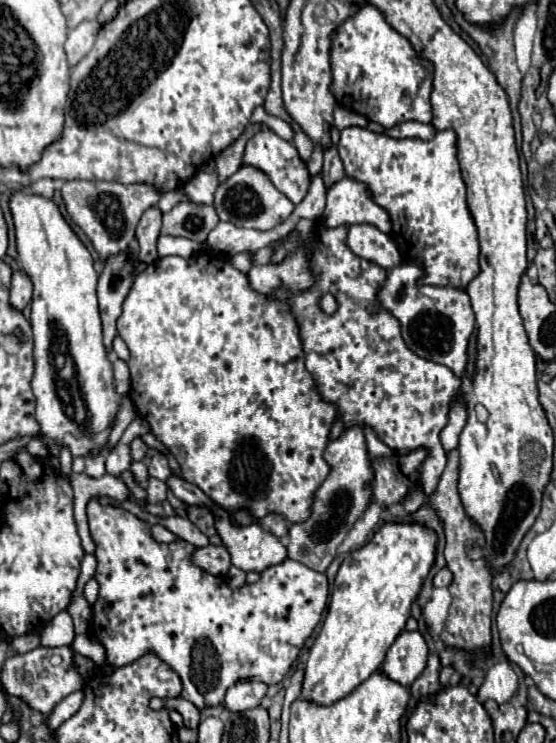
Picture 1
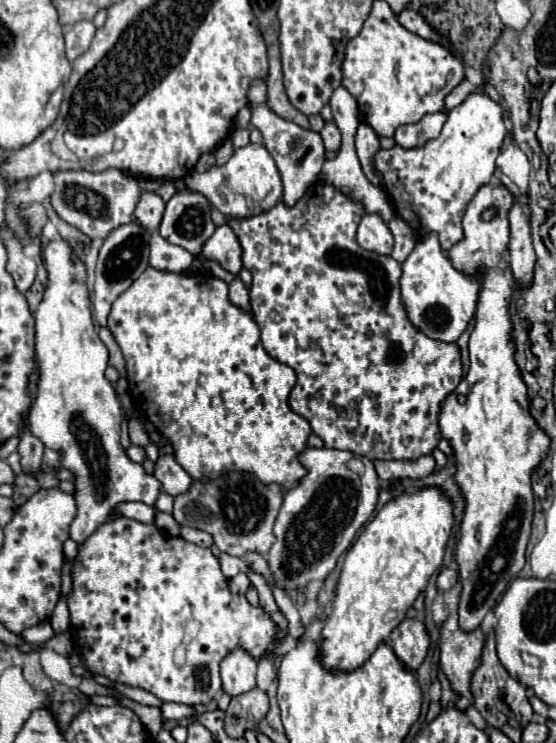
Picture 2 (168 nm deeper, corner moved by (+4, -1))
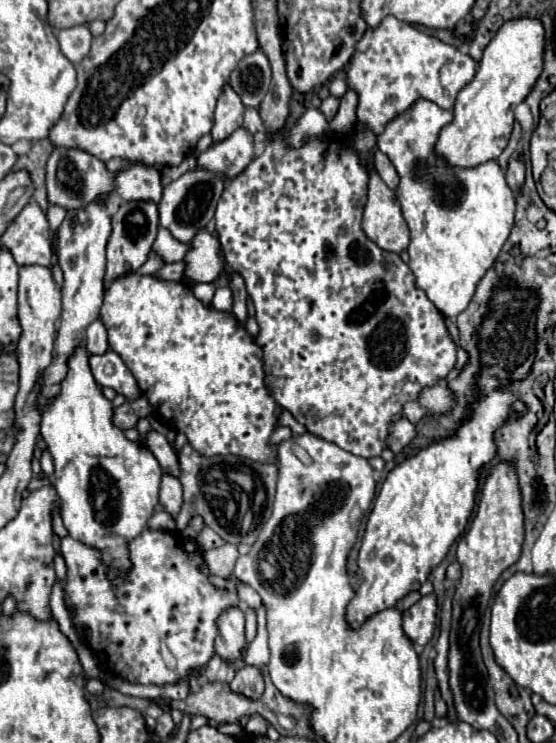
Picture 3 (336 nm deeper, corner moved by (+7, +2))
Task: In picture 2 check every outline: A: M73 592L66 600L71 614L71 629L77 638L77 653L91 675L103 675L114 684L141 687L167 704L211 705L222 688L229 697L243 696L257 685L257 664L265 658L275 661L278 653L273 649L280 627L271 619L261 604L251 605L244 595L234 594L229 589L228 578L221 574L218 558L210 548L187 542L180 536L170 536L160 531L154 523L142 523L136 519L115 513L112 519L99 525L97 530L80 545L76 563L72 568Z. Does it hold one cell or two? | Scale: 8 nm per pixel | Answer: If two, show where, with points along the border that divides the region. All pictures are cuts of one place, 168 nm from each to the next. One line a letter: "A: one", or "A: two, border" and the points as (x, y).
A: two, border (257, 662), (240, 647), (230, 652), (219, 665), (222, 687)

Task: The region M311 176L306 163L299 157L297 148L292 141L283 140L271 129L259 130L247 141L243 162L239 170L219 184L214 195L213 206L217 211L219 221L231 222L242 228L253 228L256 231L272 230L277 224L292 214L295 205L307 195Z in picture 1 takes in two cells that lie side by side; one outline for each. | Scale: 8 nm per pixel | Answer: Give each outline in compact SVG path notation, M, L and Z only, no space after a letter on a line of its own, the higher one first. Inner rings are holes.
M260 129L247 141L242 164L251 165L265 172L277 190L283 192L284 196L287 196L287 199L291 200L294 205L300 204L307 195L311 176L306 163L299 157L299 152L297 152L292 141L283 140L283 138L275 135L271 129Z
M242 164L239 170L219 184L214 195L213 206L219 221L231 222L242 228L253 228L256 231L272 230L277 224L292 214L295 205L277 190L271 178L259 168Z

